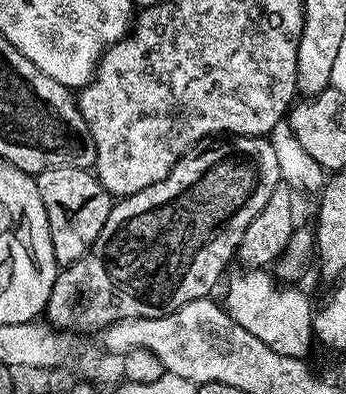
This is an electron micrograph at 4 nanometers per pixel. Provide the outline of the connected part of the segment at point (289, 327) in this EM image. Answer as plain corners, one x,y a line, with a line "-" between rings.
243,269
230,282
226,290
224,309
227,314
240,324
240,328
248,328
252,336
264,340
272,352
280,352
280,356
289,358
307,357
310,345
315,345
314,327
312,325
312,305
301,294
298,288
287,288
280,284
273,273
265,269

